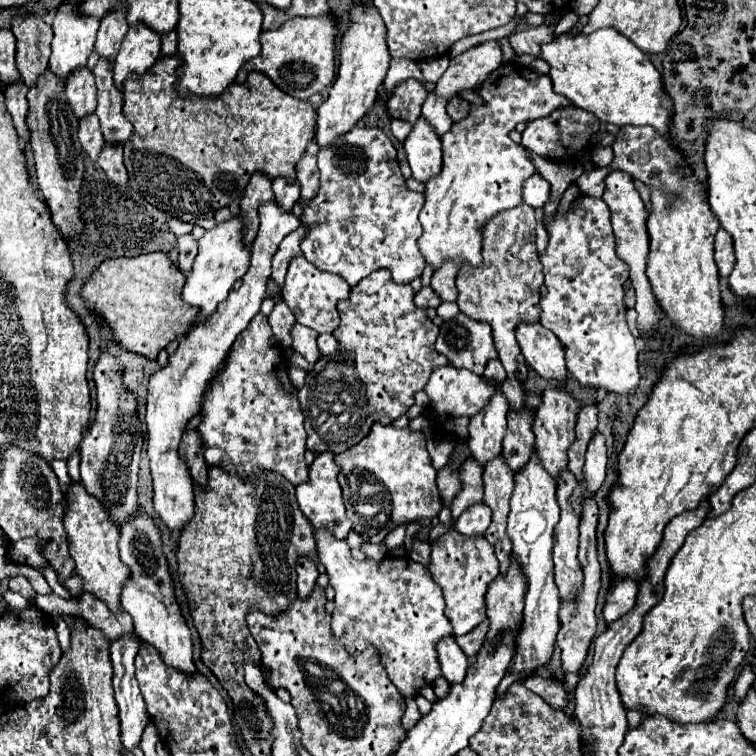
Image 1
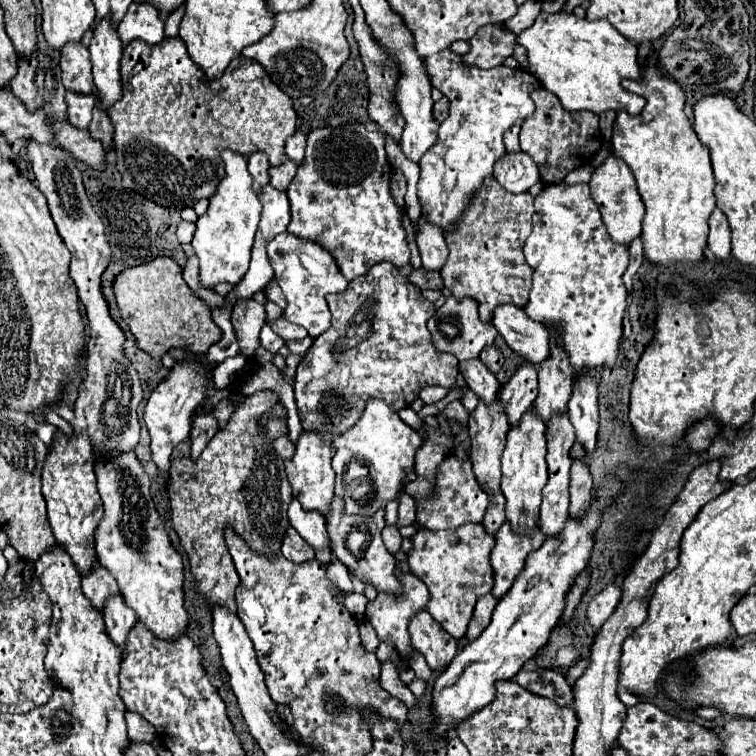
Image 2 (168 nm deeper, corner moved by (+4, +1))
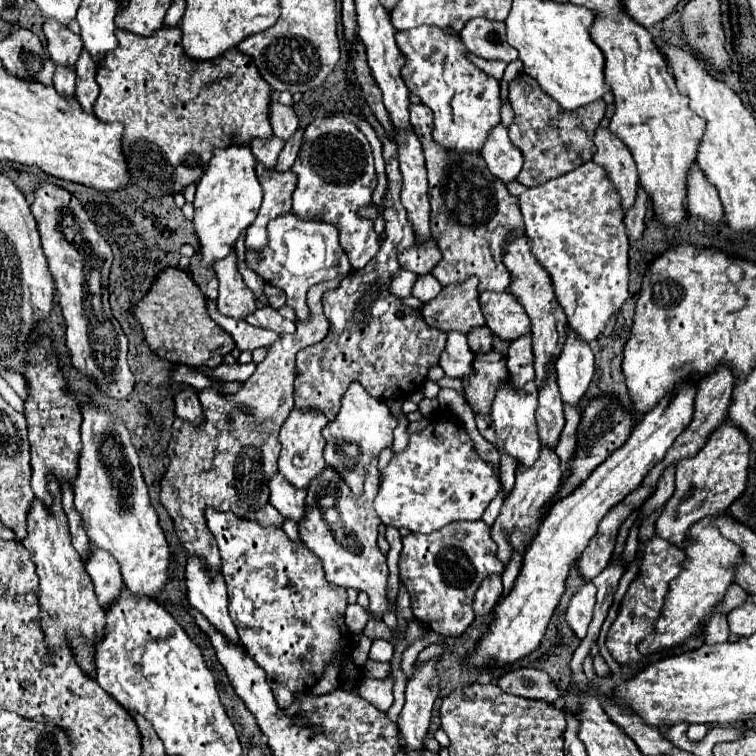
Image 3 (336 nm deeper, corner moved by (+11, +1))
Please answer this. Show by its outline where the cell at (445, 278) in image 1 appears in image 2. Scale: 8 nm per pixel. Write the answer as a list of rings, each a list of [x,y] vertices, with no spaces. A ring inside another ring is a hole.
[[[424,217],[420,219],[420,233],[416,237],[416,243],[418,243],[418,249],[420,249],[424,269],[440,271],[446,265],[448,247],[446,247],[446,241],[444,241],[444,233],[438,227],[424,221]]]

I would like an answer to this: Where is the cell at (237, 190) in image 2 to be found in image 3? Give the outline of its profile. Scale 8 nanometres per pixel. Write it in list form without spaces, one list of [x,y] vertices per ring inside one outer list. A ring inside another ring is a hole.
[[[229,145],[227,149],[217,149],[213,153],[213,159],[209,161],[207,171],[197,183],[195,193],[195,229],[201,243],[201,257],[203,263],[215,263],[223,257],[227,257],[241,235],[257,217],[257,211],[263,201],[263,189],[257,181],[255,173],[257,159],[253,157],[249,145]]]

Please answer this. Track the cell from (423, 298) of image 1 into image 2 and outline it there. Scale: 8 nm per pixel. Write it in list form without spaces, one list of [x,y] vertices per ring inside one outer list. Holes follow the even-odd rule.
[[[418,269],[418,271],[412,271],[408,281],[412,285],[416,285],[420,291],[424,289],[436,289],[436,291],[442,291],[444,289],[444,283],[442,283],[442,277],[440,273],[432,273],[432,271],[426,271],[426,269]]]

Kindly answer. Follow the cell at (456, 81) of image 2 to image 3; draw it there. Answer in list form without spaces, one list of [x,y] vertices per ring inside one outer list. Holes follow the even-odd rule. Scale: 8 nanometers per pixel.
[[[423,25],[409,31],[397,31],[397,47],[405,57],[401,77],[407,89],[435,113],[435,141],[451,151],[479,153],[489,131],[501,121],[499,81],[467,59],[467,49],[459,33],[445,37],[441,29]]]

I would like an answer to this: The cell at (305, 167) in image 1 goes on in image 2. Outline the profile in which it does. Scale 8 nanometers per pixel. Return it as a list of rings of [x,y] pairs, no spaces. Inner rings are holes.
[[[296,131],[286,141],[286,155],[288,155],[288,159],[296,161],[296,165],[302,165],[304,163],[304,149],[306,149],[306,135],[302,131]]]

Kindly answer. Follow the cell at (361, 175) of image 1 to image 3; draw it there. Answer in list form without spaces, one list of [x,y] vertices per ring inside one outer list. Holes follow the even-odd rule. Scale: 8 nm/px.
[[[343,115],[317,117],[305,129],[301,153],[293,163],[293,171],[297,173],[293,213],[301,219],[321,219],[337,225],[341,247],[345,249],[351,267],[355,271],[363,269],[381,247],[381,239],[373,231],[373,223],[357,215],[361,207],[371,203],[371,195],[377,185],[373,153],[365,135]]]

